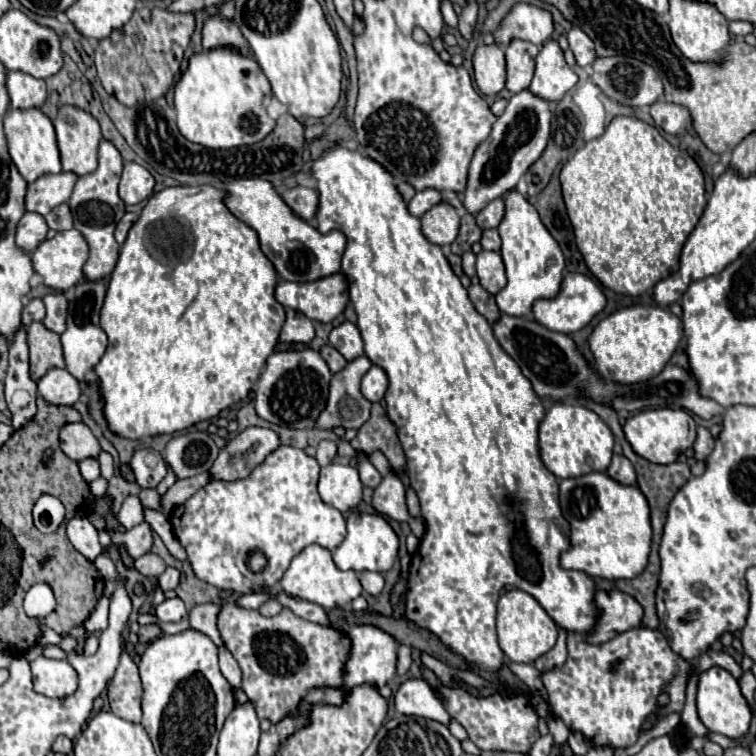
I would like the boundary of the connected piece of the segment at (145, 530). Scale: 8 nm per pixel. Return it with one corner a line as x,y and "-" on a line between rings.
147,521
139,523
137,527
129,529
123,533
123,543
129,551
129,555
133,559
149,553
149,549
153,547
153,531
151,531
151,525

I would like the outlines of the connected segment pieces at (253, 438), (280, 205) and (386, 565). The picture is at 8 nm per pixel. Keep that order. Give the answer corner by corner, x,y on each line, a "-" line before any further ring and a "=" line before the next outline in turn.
249,427
237,433
225,449
221,449
217,461
211,467
215,479
235,481
247,477
271,451
279,447
279,437
271,429
=
235,179
223,185
227,193
227,209
257,231
261,251
275,265
275,271
285,281
317,281
331,277
341,269
341,255
345,251
345,235
341,231
319,233
315,227
299,219
285,201
277,195
273,185
265,179
=
351,511
347,517
347,537
343,543
333,551
333,561
339,569
347,571
377,571
377,573
387,573
395,559
397,559
397,549
399,549
399,539
391,525
381,517
379,513
361,513
361,511

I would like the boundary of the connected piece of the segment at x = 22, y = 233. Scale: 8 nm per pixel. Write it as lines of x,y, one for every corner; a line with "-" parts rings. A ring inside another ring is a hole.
25,213
17,225
17,247
27,251
27,253
33,253
47,237
47,223
43,219
43,215
39,213

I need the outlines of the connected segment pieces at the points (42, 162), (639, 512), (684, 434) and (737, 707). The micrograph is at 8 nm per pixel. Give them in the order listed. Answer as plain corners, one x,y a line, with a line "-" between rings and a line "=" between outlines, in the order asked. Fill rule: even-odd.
9,109
5,113
5,137
9,145
9,155
27,183
33,183
37,177
47,173
61,173
55,129
51,119
41,113
41,109
=
587,473
559,481
561,513
571,527
571,545
561,553
561,567
603,579
633,579
649,557
651,523
649,505
639,487
625,487
607,473
=
658,407
655,409
645,409
629,417
623,425
625,439
629,441
631,449
651,461
651,463
673,463
685,449
689,449
695,441
695,421
693,417
683,409
671,409
670,407
=
711,667
709,671
699,675
699,687
697,687
697,711
699,711
699,719
703,721
703,725
713,731
713,733
721,733
729,739
741,739
747,735
749,731
749,723
751,723
751,709
739,689
737,679
721,669
721,667

